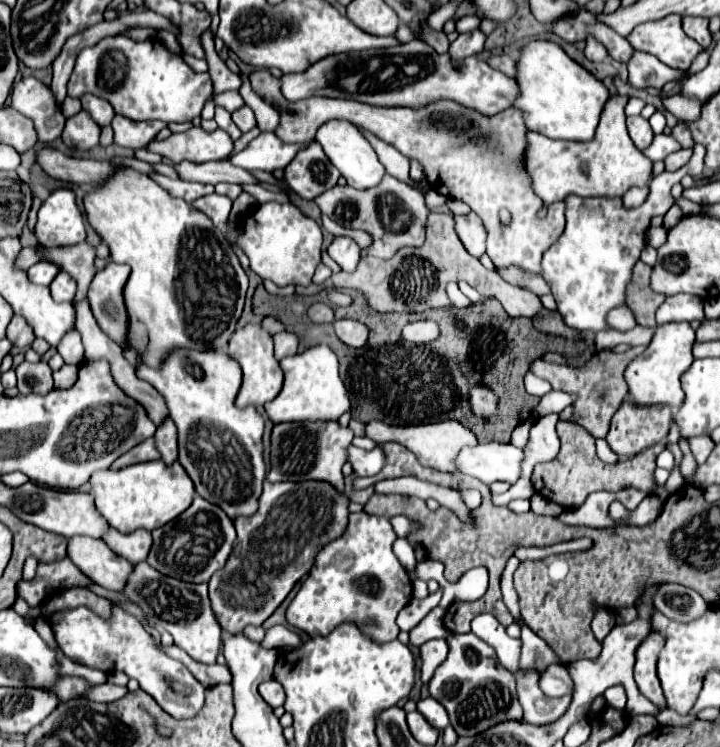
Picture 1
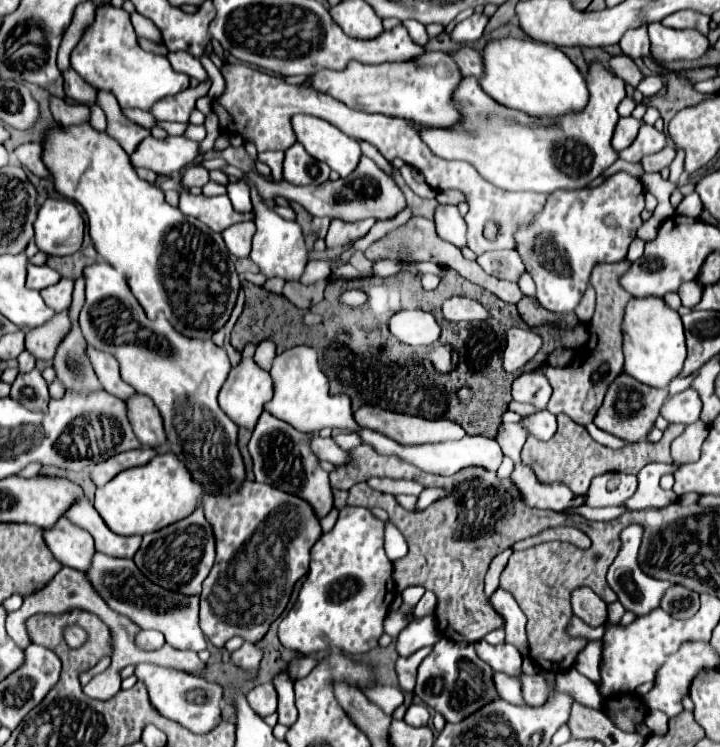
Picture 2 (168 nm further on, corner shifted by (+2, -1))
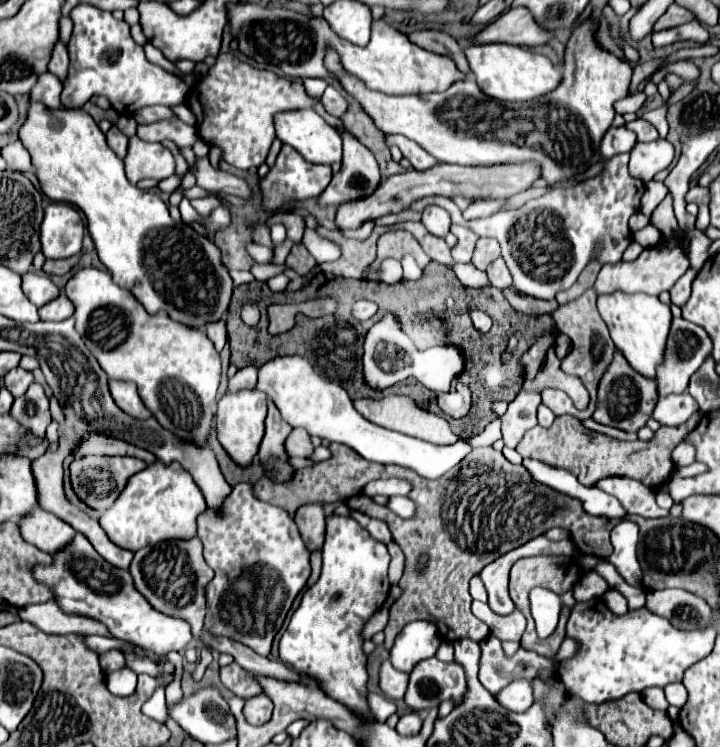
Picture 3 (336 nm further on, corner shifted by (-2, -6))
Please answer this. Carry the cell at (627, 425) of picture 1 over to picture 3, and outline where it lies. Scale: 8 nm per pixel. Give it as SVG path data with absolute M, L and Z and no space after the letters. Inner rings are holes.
M617 351L615 361L611 363L611 369L603 375L603 381L599 383L599 405L593 413L593 419L597 423L617 427L627 433L637 433L641 427L647 425L655 405L657 405L659 393L657 393L657 383L635 373L631 365L625 361L625 357Z

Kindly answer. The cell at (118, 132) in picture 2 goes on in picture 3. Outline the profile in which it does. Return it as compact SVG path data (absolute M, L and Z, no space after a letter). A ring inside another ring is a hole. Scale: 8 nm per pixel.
M115 125L107 131L107 143L111 145L111 149L123 159L127 155L127 147L129 147L129 137L125 133L121 133Z

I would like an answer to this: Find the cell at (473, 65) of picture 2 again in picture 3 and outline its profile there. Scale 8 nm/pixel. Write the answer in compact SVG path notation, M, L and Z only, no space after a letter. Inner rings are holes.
M417 31L417 33L411 33L409 39L415 45L419 45L419 47L431 51L431 53L439 53L439 55L445 55L445 57L453 59L455 65L459 67L459 71L465 73L467 77L473 75L471 69L469 69L467 57L463 53L463 47L451 35L447 35L443 31Z

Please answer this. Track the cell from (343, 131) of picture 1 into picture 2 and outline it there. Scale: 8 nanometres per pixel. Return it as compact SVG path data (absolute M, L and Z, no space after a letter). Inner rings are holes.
M295 114L291 116L291 128L295 128L295 138L303 148L319 162L325 162L331 170L339 172L341 178L349 176L361 158L361 148L355 140L345 136L333 124L321 118Z

